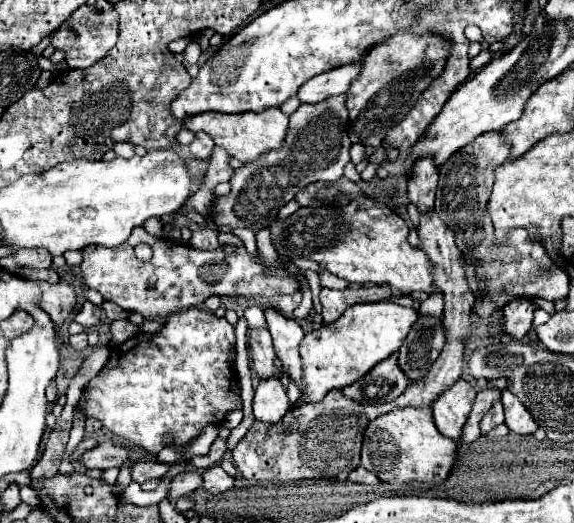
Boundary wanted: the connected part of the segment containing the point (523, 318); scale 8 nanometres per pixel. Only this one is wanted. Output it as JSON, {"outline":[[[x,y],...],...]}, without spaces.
{"outline":[[[518,297],[518,299],[510,301],[502,309],[506,333],[516,337],[516,339],[522,339],[530,331],[530,327],[532,327],[534,309],[536,309],[536,303],[530,297]]]}

